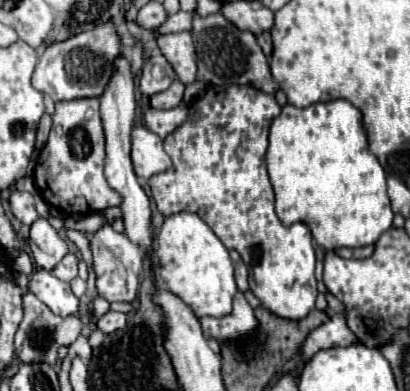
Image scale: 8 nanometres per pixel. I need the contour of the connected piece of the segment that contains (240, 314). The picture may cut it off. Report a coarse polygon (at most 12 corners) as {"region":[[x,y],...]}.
{"region":[[242,293],[230,315],[202,317],[206,337],[240,341],[254,335],[258,321]]}

